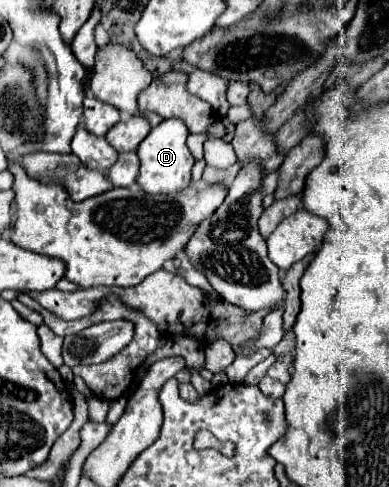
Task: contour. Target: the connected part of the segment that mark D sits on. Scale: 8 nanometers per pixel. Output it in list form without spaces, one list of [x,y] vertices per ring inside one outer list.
[[[178,118],[162,120],[156,128],[150,130],[150,134],[142,140],[136,154],[140,158],[140,172],[138,172],[138,184],[148,194],[170,194],[188,188],[190,184],[190,170],[194,166],[194,158],[186,146],[188,128]]]

